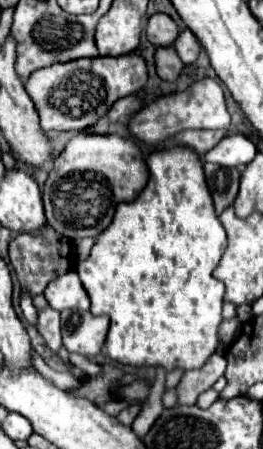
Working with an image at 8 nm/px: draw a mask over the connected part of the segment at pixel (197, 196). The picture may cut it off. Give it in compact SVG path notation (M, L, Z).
M172 147L172 149L164 149L164 151L154 151L148 155L146 159L148 171L150 171L150 179L146 189L138 195L136 201L132 203L122 203L118 205L116 213L114 213L114 221L100 233L100 237L96 239L92 253L86 261L78 263L78 275L82 279L84 289L90 295L92 307L90 311L94 315L108 315L110 317L110 331L108 331L108 339L106 339L106 355L112 361L124 363L124 365L162 365L166 371L172 371L174 367L182 367L182 369L198 369L202 367L208 357L216 351L218 345L218 325L222 321L222 297L224 297L224 285L212 277L212 271L216 269L216 265L222 259L222 253L226 249L226 231L222 227L222 223L218 221L216 213L214 213L214 203L204 179L204 169L202 169L202 159L198 157L198 153L194 153L194 149L186 149L186 147Z

